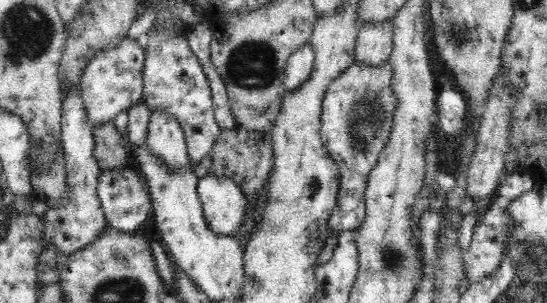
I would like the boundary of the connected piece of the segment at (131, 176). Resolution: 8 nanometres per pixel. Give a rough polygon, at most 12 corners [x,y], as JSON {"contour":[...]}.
{"contour":[[101,169],[107,222],[134,233],[152,212],[137,170]]}

